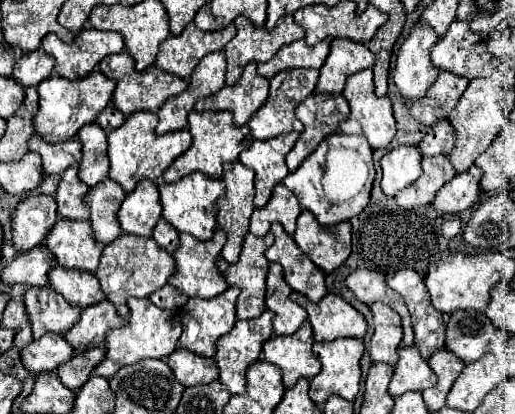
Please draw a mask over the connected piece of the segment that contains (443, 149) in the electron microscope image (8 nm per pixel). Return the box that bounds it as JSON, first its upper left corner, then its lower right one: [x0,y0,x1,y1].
[419,119,455,157]

